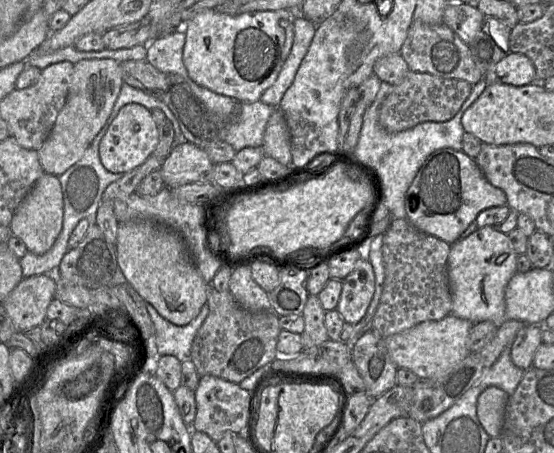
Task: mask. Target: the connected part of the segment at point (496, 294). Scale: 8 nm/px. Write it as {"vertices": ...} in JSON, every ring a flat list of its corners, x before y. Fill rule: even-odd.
{"vertices":[[484,226,465,239,451,244,447,268,452,296,452,315,471,323,491,321,498,327,505,321,505,289,517,272,518,254,507,234,496,227]]}

